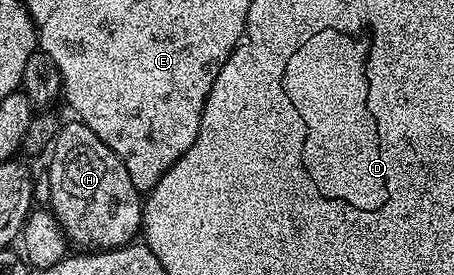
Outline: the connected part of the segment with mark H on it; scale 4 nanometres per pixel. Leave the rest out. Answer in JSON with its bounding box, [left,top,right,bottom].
[48,120,142,250]

